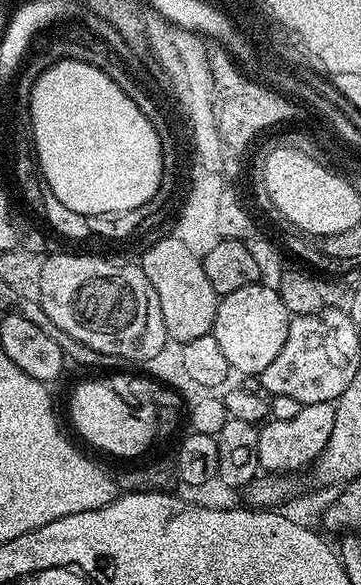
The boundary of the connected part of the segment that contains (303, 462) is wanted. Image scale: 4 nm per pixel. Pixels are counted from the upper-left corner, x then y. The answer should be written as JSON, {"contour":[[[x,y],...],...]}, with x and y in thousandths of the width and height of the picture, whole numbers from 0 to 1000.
{"contour":[[[900,685],[831,694],[814,715],[742,716],[717,732],[712,749],[720,802],[740,810],[820,810],[817,807],[834,805],[837,800],[859,802],[900,769],[911,742],[922,742],[925,713],[925,689]]]}

